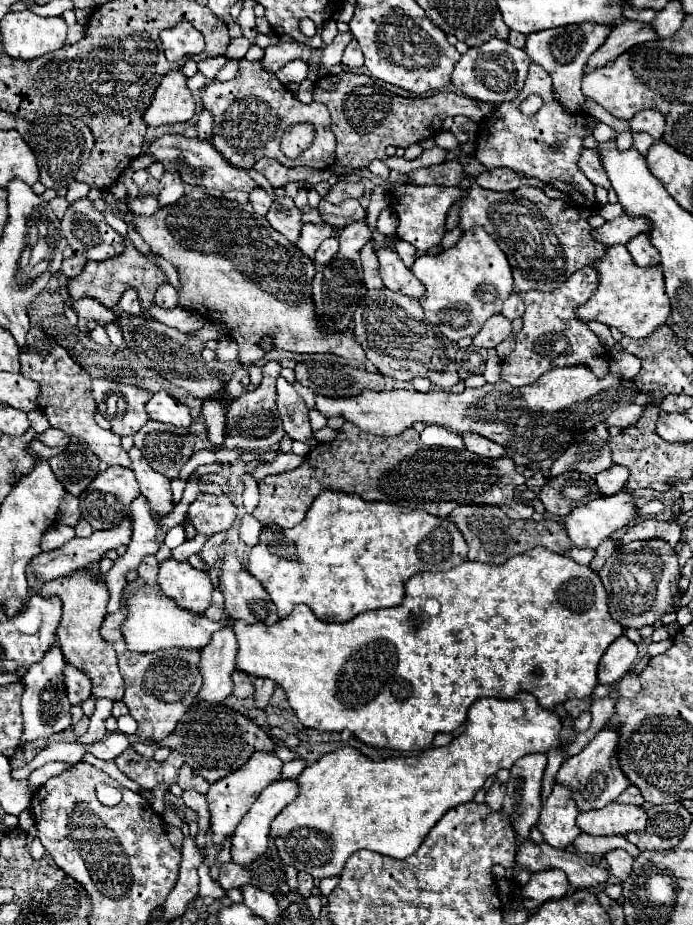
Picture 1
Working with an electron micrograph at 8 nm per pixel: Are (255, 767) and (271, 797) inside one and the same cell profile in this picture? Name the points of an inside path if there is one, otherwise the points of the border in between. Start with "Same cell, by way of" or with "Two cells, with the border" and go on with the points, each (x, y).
Two cells, with the border (231, 837), (237, 825), (245, 816), (245, 813), (249, 811), (257, 797), (263, 792), (263, 789), (268, 787), (273, 781), (279, 780)

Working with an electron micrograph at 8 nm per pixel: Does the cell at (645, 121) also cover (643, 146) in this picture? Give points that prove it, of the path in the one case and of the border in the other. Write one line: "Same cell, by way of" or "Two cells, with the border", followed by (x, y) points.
Two cells, with the border (633, 134), (639, 134), (640, 132), (649, 134), (651, 135), (651, 137), (653, 137), (653, 139), (655, 139), (656, 142)

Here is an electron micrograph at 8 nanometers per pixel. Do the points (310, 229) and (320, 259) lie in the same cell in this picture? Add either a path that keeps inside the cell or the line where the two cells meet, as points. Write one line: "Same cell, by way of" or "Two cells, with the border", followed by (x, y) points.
Two cells, with the border (314, 260), (315, 253), (321, 246), (321, 243), (331, 237), (337, 237)

